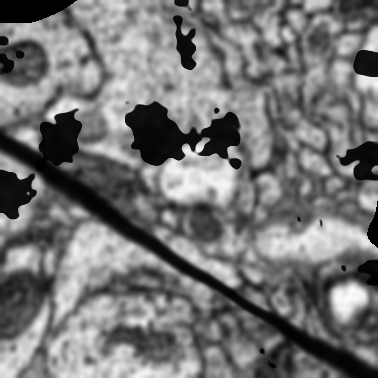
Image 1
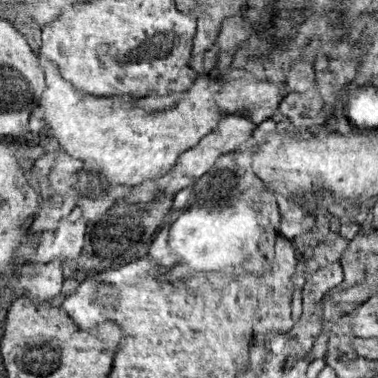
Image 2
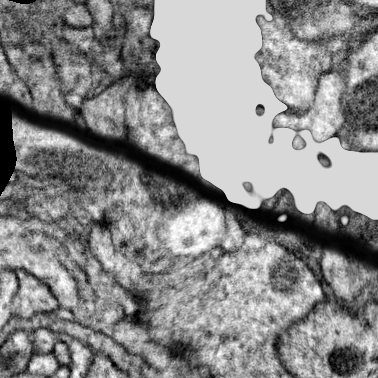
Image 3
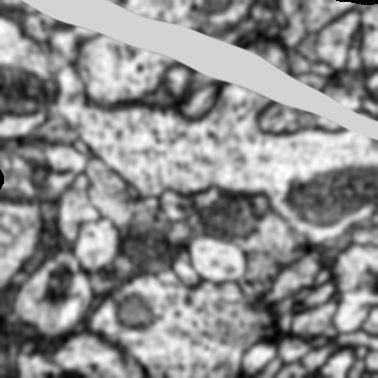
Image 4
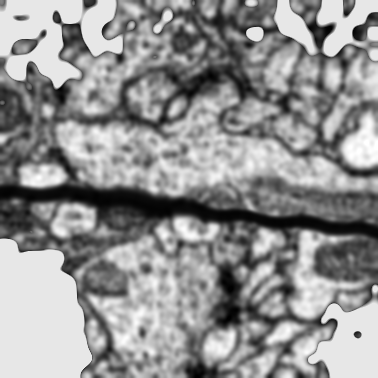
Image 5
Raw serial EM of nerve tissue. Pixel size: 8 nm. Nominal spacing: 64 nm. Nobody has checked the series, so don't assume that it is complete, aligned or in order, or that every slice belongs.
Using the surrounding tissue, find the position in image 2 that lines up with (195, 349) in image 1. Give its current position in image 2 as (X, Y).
(190, 43)

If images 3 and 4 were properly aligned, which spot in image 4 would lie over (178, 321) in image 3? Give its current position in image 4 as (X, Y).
(244, 347)

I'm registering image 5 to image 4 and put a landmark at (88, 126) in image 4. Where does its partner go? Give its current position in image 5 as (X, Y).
(65, 140)

